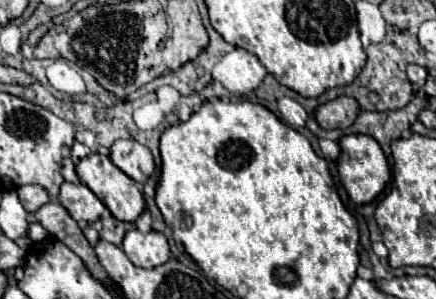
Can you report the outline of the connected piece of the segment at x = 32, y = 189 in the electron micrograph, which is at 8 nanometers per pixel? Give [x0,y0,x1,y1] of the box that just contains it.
[18,185,50,211]

